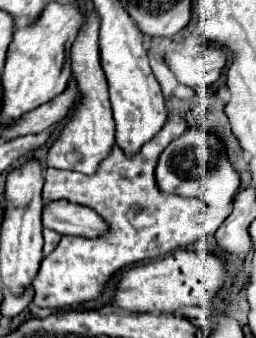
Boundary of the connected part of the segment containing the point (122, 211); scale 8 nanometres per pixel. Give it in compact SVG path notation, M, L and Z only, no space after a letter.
M169 115L163 129L135 155L129 157L115 143L93 175L51 167L45 171L43 199L67 199L71 203L81 203L105 219L107 231L95 239L73 235L61 237L55 251L41 261L41 267L33 279L35 305L49 309L67 309L75 303L95 299L101 295L105 281L115 271L137 261L167 255L179 247L193 245L219 229L227 217L227 211L207 207L201 199L185 199L165 193L157 187L155 165L159 161L159 155L185 129L185 119Z

